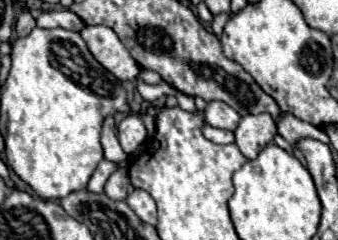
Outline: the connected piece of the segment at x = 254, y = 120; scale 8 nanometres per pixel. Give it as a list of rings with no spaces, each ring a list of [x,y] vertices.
[[[245,115],[235,129],[235,143],[247,159],[255,159],[263,147],[273,143],[277,135],[277,123],[271,115]]]

